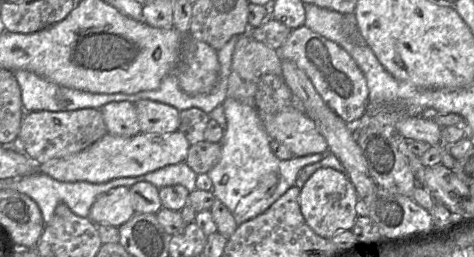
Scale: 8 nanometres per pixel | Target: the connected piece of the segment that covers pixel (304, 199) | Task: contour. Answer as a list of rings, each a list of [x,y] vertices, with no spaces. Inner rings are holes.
[[[321,168],[300,189],[299,206],[308,226],[319,236],[330,239],[337,232],[351,230],[361,213],[361,199],[346,173]]]

